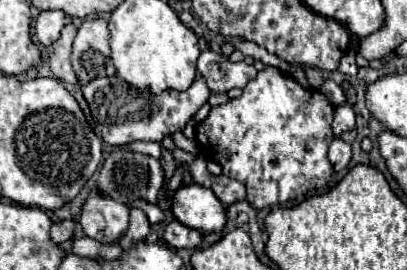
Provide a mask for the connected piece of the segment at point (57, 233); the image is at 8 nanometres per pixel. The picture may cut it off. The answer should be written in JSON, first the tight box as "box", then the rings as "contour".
{"box":[51,221,75,245],"contour":[[[61,221],[61,223],[55,223],[55,225],[51,227],[51,241],[57,243],[57,245],[69,241],[71,235],[73,235],[73,229],[75,229],[75,223],[73,223],[73,221]]]}

